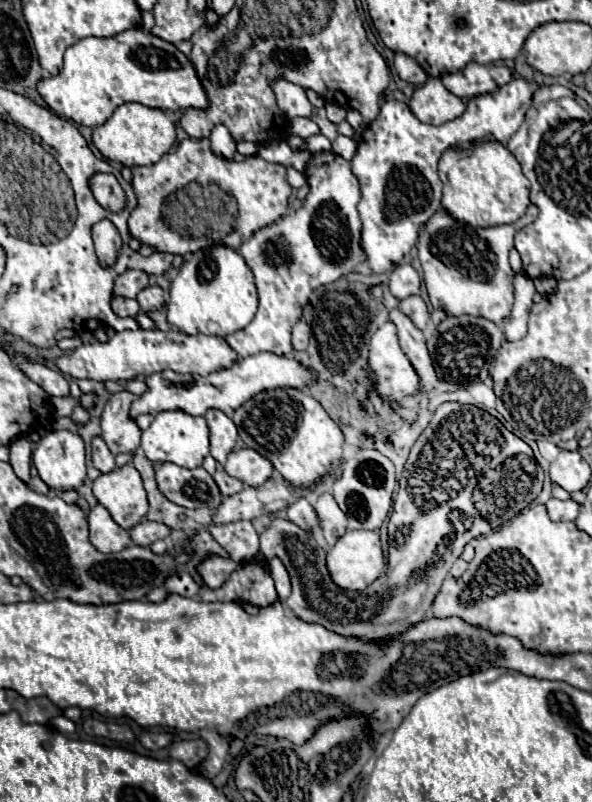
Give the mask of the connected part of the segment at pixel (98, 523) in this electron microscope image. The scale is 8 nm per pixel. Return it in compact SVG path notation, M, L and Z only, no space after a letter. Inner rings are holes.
M97 504L89 512L89 540L99 552L121 552L131 544L129 532L123 530L107 512L105 506Z

